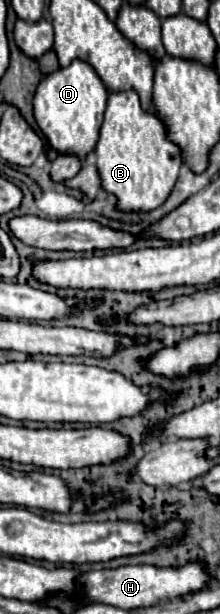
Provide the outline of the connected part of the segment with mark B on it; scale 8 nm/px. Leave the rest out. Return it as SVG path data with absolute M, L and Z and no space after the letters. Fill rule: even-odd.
M134 90L126 92L114 92L108 98L104 122L100 128L100 140L96 144L96 168L100 176L100 186L116 196L116 210L122 212L150 212L166 202L170 196L174 182L178 178L178 170L182 164L180 148L166 140L164 124L156 118L154 110L144 112L138 100L138 94Z

